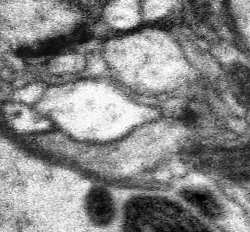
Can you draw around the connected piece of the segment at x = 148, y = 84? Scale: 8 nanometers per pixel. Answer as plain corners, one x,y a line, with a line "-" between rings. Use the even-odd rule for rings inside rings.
143,28
139,32
111,36
102,45
102,55
111,78
127,86
129,91
135,90
137,96
157,96
163,92
171,94
194,77
192,64
182,46
173,33
163,28

